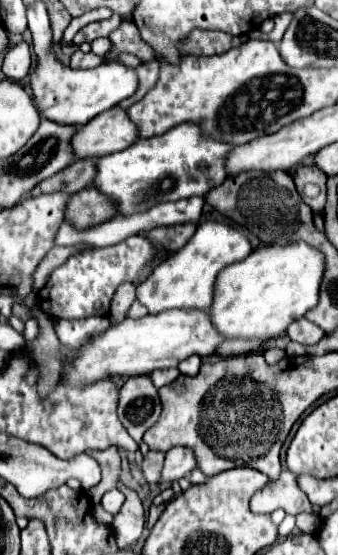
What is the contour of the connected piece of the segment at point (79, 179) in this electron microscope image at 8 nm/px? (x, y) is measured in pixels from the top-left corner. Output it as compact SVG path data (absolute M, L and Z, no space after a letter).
M90 157L86 159L76 159L68 169L62 169L60 173L48 177L48 181L42 181L42 185L32 189L32 195L40 193L52 193L52 191L64 191L68 195L74 195L86 187L92 185L96 177L96 165Z

